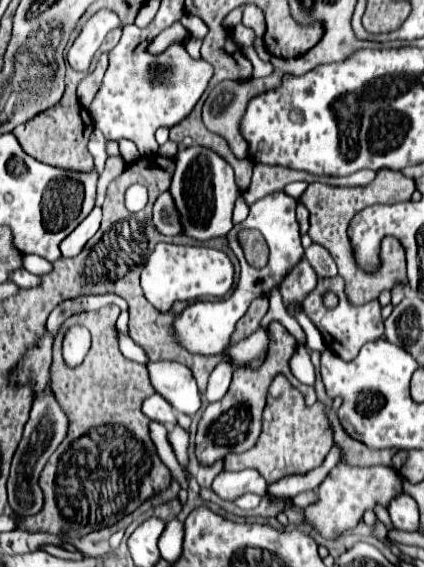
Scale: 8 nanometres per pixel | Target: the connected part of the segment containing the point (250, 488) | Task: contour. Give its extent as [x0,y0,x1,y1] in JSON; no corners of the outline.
[213,470,267,502]

